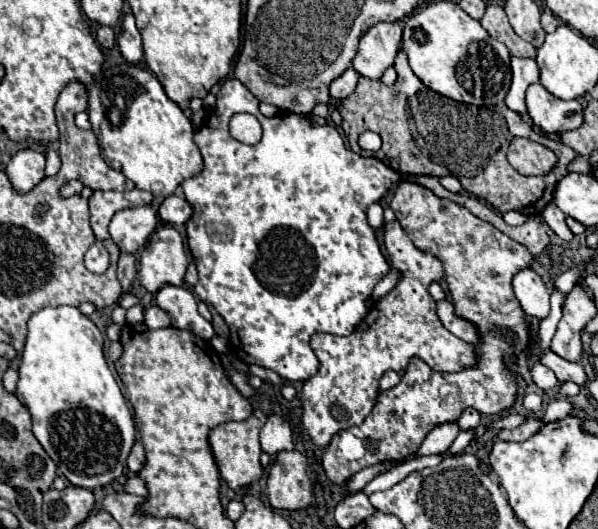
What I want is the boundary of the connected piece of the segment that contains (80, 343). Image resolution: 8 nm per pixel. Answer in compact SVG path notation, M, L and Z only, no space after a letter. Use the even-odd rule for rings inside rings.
M56 306L36 312L28 320L28 338L18 372L20 380L16 386L16 396L30 410L32 432L48 456L56 462L60 474L66 476L70 484L90 490L120 478L136 440L136 426L128 402L106 364L104 336L96 324L82 316L74 306Z

